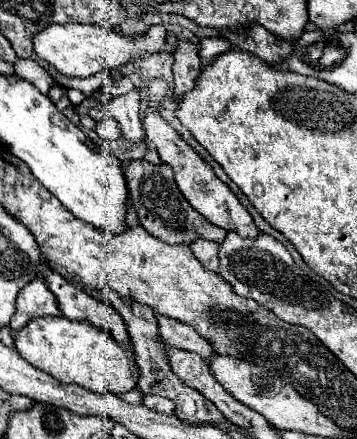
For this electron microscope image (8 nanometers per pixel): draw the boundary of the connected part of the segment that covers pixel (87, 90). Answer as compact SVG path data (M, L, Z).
M48 68L48 72L56 80L56 84L60 84L64 88L78 88L86 96L100 90L100 88L104 88L108 84L108 80L110 80L110 70L100 70L98 74L92 74L88 78L68 78L68 76L62 76L60 72L56 72L54 68Z

